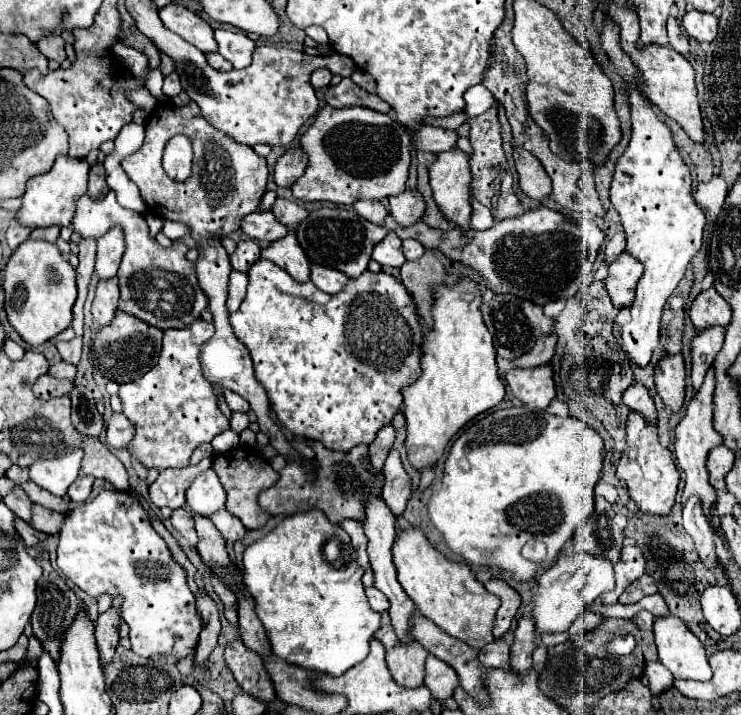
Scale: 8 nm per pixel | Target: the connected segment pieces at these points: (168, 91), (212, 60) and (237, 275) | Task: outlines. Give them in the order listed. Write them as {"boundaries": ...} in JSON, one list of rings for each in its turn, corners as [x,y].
{"boundaries":[[[[176,72],[164,76],[162,92],[164,92],[168,98],[174,98],[174,96],[178,96],[178,94],[182,92],[182,86],[180,86],[180,80],[178,80],[178,74],[176,74]]],[[[218,52],[206,54],[206,60],[208,60],[208,64],[210,64],[212,68],[216,68],[216,70],[222,70],[222,72],[228,72],[228,70],[232,70],[230,62],[226,62],[226,58],[224,58],[224,56],[220,56]]],[[[232,272],[230,274],[230,284],[228,284],[228,300],[226,300],[226,308],[228,312],[236,312],[242,304],[242,300],[246,298],[246,288],[248,288],[248,276],[244,272]]]]}

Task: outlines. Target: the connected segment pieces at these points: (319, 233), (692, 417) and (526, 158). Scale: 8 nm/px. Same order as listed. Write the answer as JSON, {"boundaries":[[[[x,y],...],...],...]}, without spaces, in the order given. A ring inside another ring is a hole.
{"boundaries":[[[[318,208],[318,210],[312,210],[310,216],[294,232],[296,232],[298,244],[302,246],[302,250],[306,252],[312,264],[328,266],[348,274],[350,278],[358,278],[368,268],[374,246],[382,242],[390,230],[386,226],[376,226],[364,220],[354,210]]],[[[710,368],[706,372],[706,378],[704,378],[704,384],[700,386],[700,390],[696,392],[696,396],[690,400],[688,408],[686,408],[686,414],[684,418],[678,422],[676,426],[676,440],[674,440],[674,452],[676,452],[676,460],[678,460],[678,466],[684,470],[684,476],[686,476],[686,486],[684,486],[684,494],[682,494],[682,502],[686,502],[688,496],[696,494],[702,504],[704,504],[704,512],[708,516],[708,522],[712,526],[714,532],[718,532],[722,536],[722,530],[718,528],[718,518],[716,518],[716,512],[714,512],[714,504],[716,504],[716,492],[714,488],[710,486],[708,482],[708,470],[706,470],[706,456],[708,452],[722,444],[720,442],[720,434],[716,434],[716,430],[712,428],[712,396],[714,396],[714,388],[716,388],[716,376],[714,376],[714,368]]],[[[520,148],[514,150],[514,160],[516,160],[518,176],[520,176],[520,190],[532,200],[546,198],[552,190],[552,180],[548,178],[540,160]]]]}

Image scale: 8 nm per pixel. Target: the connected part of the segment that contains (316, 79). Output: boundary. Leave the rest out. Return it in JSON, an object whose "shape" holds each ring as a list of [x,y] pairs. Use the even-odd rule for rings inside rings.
{"shape":[[[316,70],[314,74],[312,74],[312,88],[314,90],[322,90],[322,88],[328,88],[330,86],[330,80],[332,80],[332,74],[330,74],[330,70]]]}

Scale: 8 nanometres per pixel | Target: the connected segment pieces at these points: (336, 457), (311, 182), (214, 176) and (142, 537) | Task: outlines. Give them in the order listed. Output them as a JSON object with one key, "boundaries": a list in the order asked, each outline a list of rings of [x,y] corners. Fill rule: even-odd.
{"boundaries":[[[[306,440],[306,444],[314,450],[314,460],[318,464],[314,468],[312,484],[304,470],[298,472],[296,464],[288,464],[284,470],[280,470],[278,482],[270,486],[268,490],[260,492],[258,504],[262,506],[262,510],[266,510],[272,516],[278,516],[278,514],[292,514],[302,508],[320,508],[326,514],[326,518],[334,524],[340,524],[342,520],[356,520],[364,524],[366,500],[370,496],[380,496],[384,488],[384,474],[376,472],[368,458],[370,444],[358,444],[356,448],[348,452],[332,452],[316,440]],[[328,470],[330,470],[330,476],[334,478],[322,478],[326,476],[324,472]]],[[[324,106],[314,124],[300,136],[300,148],[308,154],[308,166],[304,174],[292,184],[292,192],[302,202],[332,202],[338,206],[350,206],[362,198],[390,198],[404,190],[410,166],[410,132],[388,114],[374,112],[362,106],[346,106],[346,108],[332,108]]],[[[196,102],[186,106],[160,104],[152,110],[146,124],[146,138],[138,152],[122,160],[122,168],[128,178],[140,188],[142,200],[148,206],[148,212],[164,220],[176,220],[190,226],[190,236],[200,244],[230,234],[240,228],[240,222],[246,214],[252,214],[260,206],[260,198],[266,192],[268,168],[266,160],[254,154],[250,146],[240,146],[232,142],[220,130],[214,130],[202,114]],[[174,134],[186,134],[194,144],[194,174],[188,182],[174,182],[162,170],[162,152],[164,144]]],[[[104,490],[94,500],[84,502],[82,506],[78,504],[72,512],[66,514],[58,544],[58,568],[66,574],[68,580],[72,580],[90,596],[124,596],[122,618],[130,626],[132,650],[138,656],[150,658],[152,654],[172,654],[176,658],[184,658],[198,642],[202,622],[196,612],[194,596],[186,584],[186,572],[172,560],[166,542],[150,526],[148,512],[128,492]]]]}

